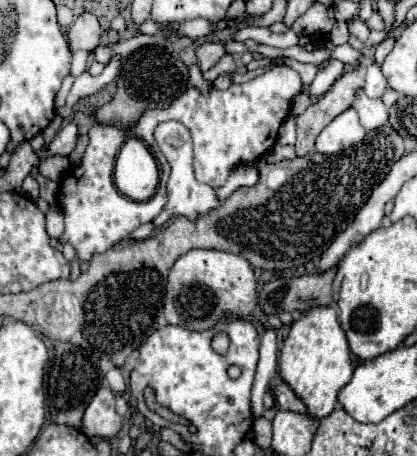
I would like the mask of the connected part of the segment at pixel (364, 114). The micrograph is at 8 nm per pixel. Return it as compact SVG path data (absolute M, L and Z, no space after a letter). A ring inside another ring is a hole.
M363 90L357 92L353 108L357 110L361 126L365 130L377 130L377 128L381 128L387 122L387 108L385 108L385 104L381 100L367 98Z

